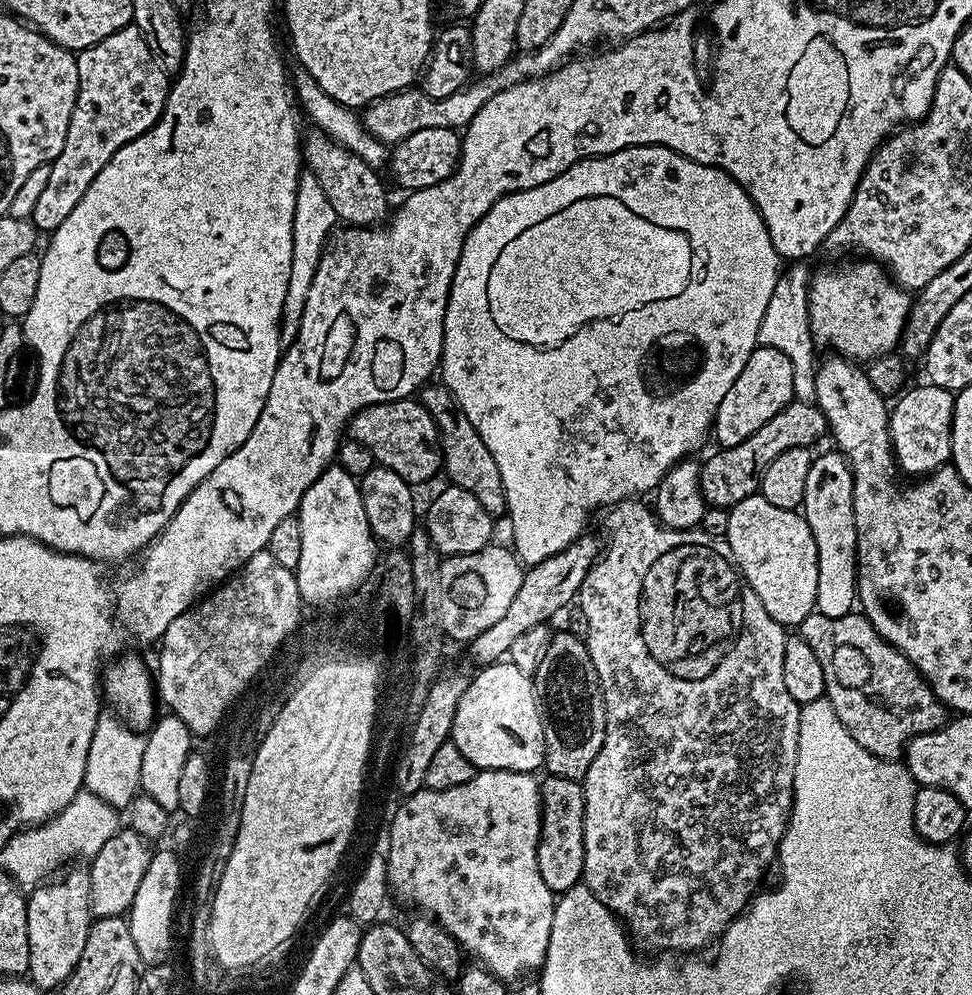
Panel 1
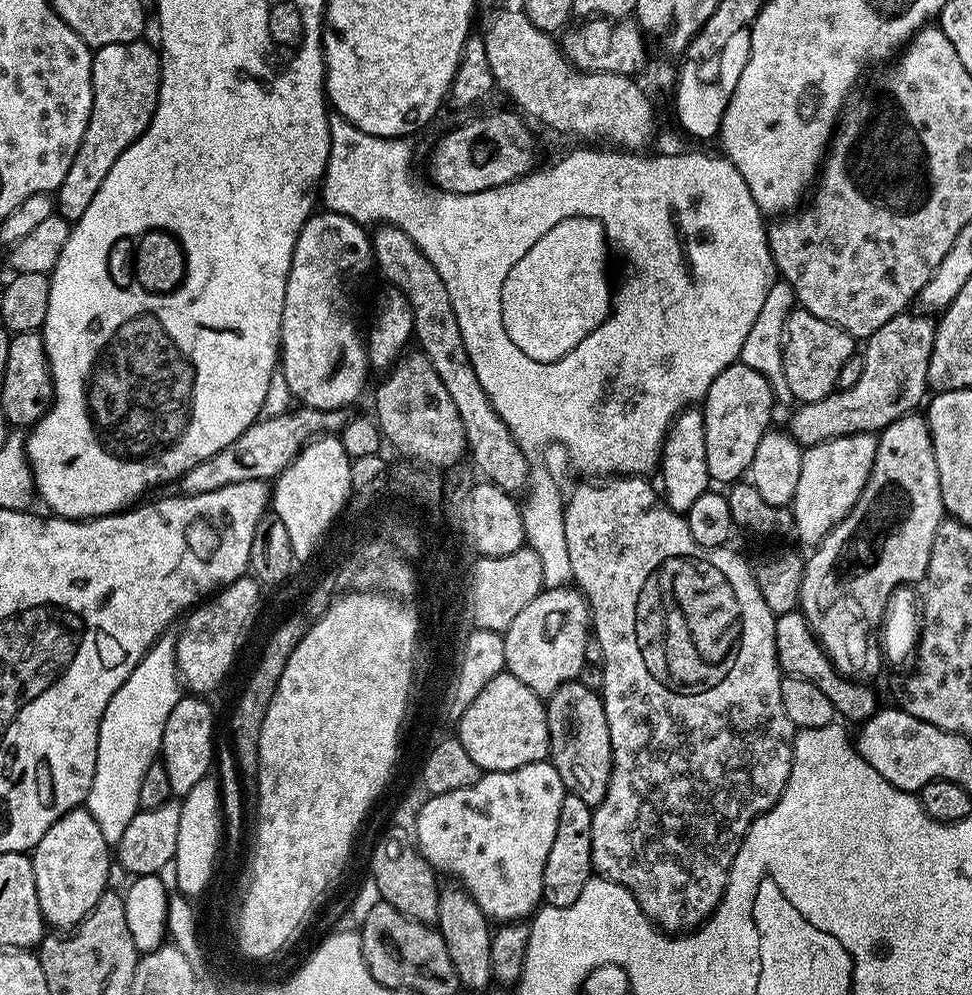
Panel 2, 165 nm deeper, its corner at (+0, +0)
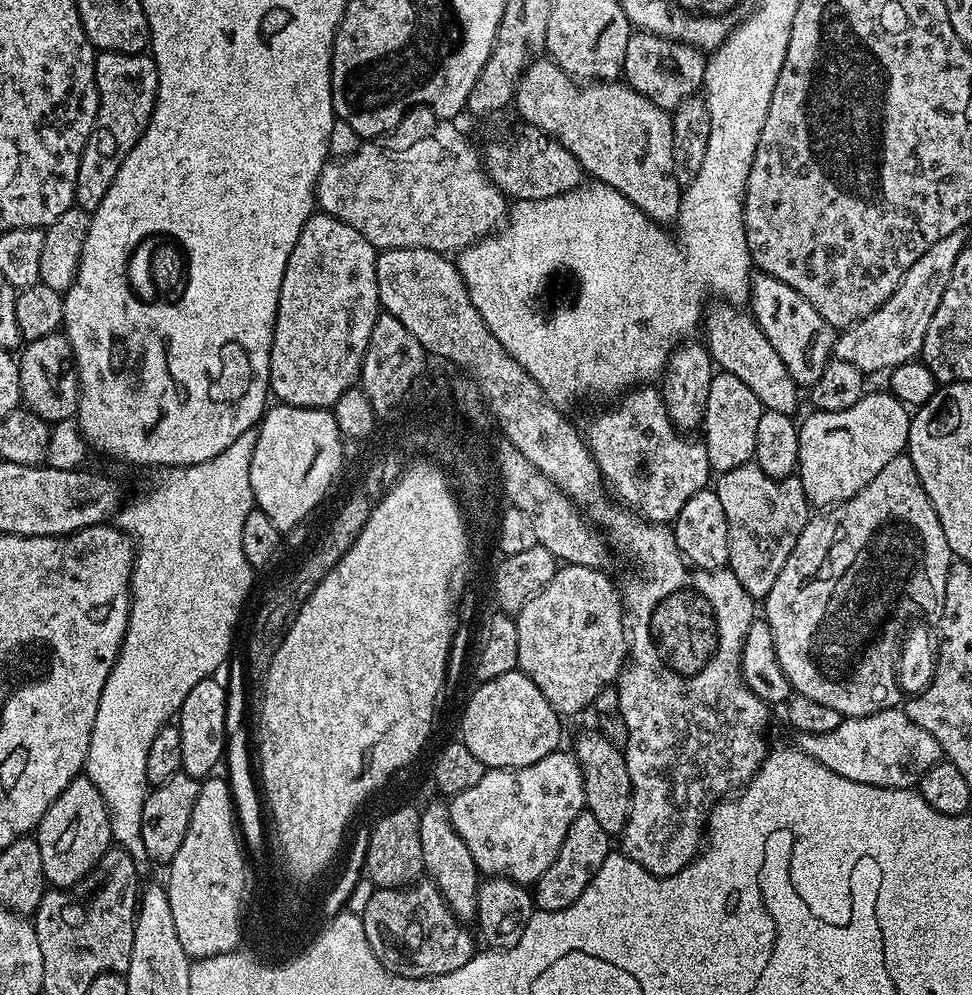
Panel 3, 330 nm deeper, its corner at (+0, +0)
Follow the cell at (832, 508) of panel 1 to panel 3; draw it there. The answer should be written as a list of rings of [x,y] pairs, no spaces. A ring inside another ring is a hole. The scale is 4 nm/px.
[[[869,391],[854,406],[837,412],[809,411],[804,424],[799,425],[798,438],[798,475],[802,482],[802,490],[806,490],[809,505],[816,510],[827,510],[837,504],[844,504],[858,490],[865,488],[894,457],[901,455],[908,446],[908,431],[912,425],[909,409],[892,395],[891,391]]]

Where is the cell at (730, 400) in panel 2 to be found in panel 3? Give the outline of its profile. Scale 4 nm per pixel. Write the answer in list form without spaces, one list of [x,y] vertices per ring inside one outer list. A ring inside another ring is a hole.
[[[717,371],[710,382],[710,398],[706,398],[706,410],[702,425],[702,439],[706,446],[709,469],[719,474],[734,470],[734,466],[749,463],[756,455],[758,418],[766,411],[764,405],[754,398],[754,390],[734,378],[734,374]]]

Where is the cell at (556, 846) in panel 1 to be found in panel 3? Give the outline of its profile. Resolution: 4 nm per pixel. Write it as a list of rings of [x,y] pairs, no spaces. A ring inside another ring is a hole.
[[[587,810],[580,812],[574,822],[570,822],[570,830],[566,830],[566,838],[560,849],[556,851],[554,862],[541,874],[534,885],[534,904],[539,911],[557,912],[566,910],[590,886],[594,874],[598,874],[598,866],[606,862],[610,851],[610,834],[602,830],[598,818]]]

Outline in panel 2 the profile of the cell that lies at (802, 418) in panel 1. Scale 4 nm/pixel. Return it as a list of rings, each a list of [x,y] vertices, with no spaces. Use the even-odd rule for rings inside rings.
[[[912,311],[899,312],[886,326],[878,326],[874,334],[866,337],[868,352],[864,356],[862,378],[858,378],[854,386],[791,409],[792,417],[786,428],[801,446],[812,448],[815,444],[854,434],[879,434],[890,422],[915,413],[919,409],[916,407],[925,403],[937,321],[931,315]]]

